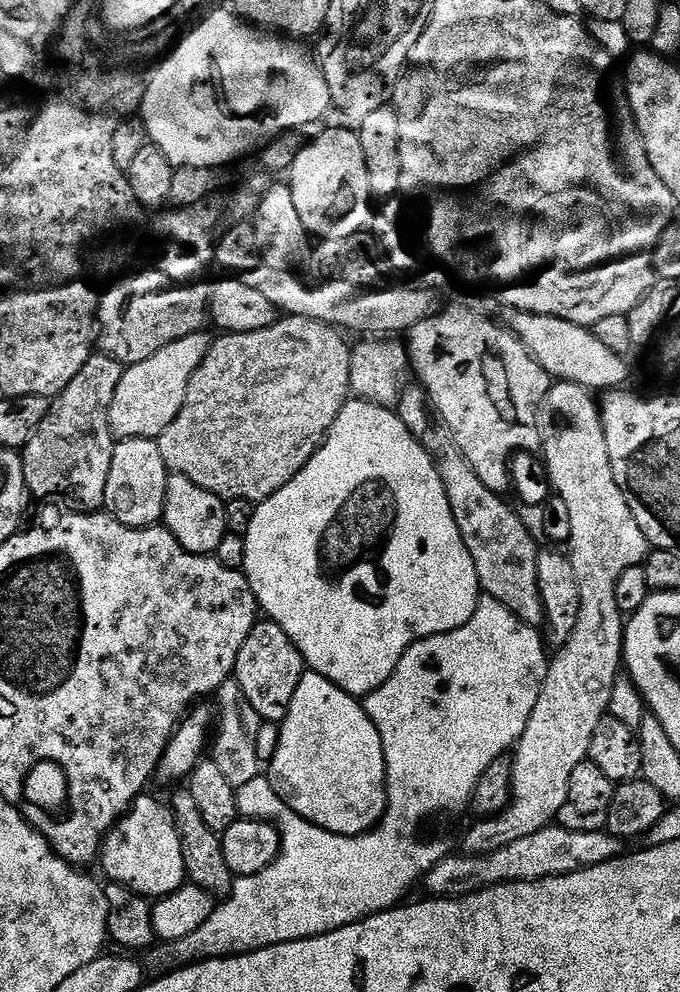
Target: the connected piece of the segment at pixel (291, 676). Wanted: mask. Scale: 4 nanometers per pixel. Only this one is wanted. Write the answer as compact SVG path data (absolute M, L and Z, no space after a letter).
M258 622L250 630L246 642L242 642L242 650L238 650L234 679L264 722L281 725L290 710L294 690L298 690L298 682L305 671L302 654L294 642L290 642L286 630L271 622Z

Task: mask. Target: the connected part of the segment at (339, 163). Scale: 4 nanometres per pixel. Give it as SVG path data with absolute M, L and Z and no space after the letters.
M332 128L321 131L320 135L314 140L309 140L304 147L300 149L300 153L294 158L292 167L286 176L287 183L290 185L294 194L294 207L298 209L298 218L302 218L302 226L306 226L306 230L320 240L329 240L330 238L350 238L350 234L358 234L365 231L369 227L370 221L374 215L374 197L370 190L370 178L366 175L366 157L362 155L362 142L359 135L355 131L352 132L348 128Z

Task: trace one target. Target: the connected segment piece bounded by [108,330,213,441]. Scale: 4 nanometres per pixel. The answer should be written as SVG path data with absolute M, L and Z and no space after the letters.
M201 330L186 334L186 338L170 342L170 346L158 350L154 358L125 367L122 382L118 382L118 390L114 390L114 402L110 402L108 411L112 434L117 441L156 440L166 426L178 418L178 410L182 410L182 402L186 402L190 378L194 378L212 346L213 337L206 333Z

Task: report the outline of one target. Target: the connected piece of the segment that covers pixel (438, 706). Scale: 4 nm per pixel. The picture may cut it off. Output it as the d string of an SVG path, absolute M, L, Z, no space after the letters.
M491 598L481 599L470 618L470 622L458 626L458 630L431 636L425 640L419 640L414 646L410 646L406 650L406 654L402 654L402 658L398 662L398 666L391 678L382 686L378 686L378 690L374 690L368 696L363 697L362 703L366 714L370 718L370 722L374 722L374 726L382 738L382 750L386 758L386 774L388 775L388 810L384 813L384 817L380 820L379 824L375 828L370 829L369 832L364 832L360 836L330 834L330 830L319 828L317 824L312 824L306 818L294 814L294 810L286 807L281 807L278 816L272 817L271 812L272 804L274 805L274 797L270 785L266 782L255 782L238 789L239 815L246 820L270 821L278 830L278 834L280 835L280 853L278 854L278 858L270 867L262 870L257 876L241 876L233 879L232 893L223 902L217 903L213 907L210 918L201 928L194 930L194 934L190 934L182 940L177 940L175 943L161 943L155 949L155 952L157 951L157 962L168 964L171 960L177 960L175 962L177 965L187 966L201 960L218 960L222 956L239 956L242 952L257 952L259 948L269 948L275 944L305 940L314 936L325 936L327 932L333 932L342 926L357 924L358 921L365 920L367 916L373 916L379 912L385 912L388 908L397 907L405 899L403 896L415 884L419 885L424 877L428 875L428 871L439 860L449 855L450 852L450 848L447 848L440 840L423 840L420 837L420 827L431 816L444 816L447 812L460 812L463 808L467 809L474 790L482 778L482 774L486 774L486 770L490 770L490 766L495 760L499 760L505 755L503 752L511 753L516 747L516 742L522 738L522 734L526 730L526 722L530 718L530 714L534 714L534 706L538 706L538 694L542 694L542 682L546 682L546 674L548 673L548 665L550 663L550 656L546 651L545 641L542 639L541 633L539 636L536 632L539 631L533 625L524 624L514 614L510 614L510 610L506 610L506 606L502 606L502 602Z

